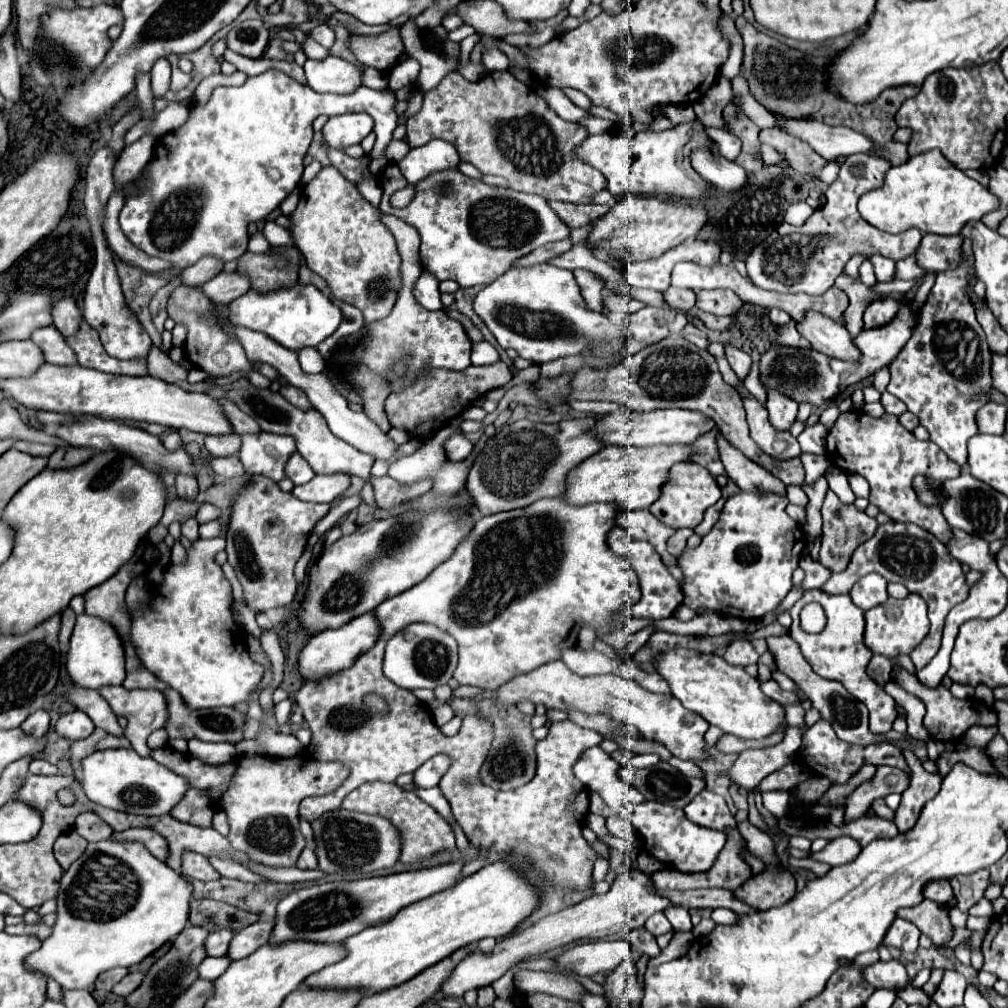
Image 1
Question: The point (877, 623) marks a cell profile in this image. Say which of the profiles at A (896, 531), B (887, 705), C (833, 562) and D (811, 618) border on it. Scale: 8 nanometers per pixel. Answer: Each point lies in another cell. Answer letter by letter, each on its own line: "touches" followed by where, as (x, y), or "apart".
A: touches (926, 616)
B: touches (863, 635)
C: apart
D: apart

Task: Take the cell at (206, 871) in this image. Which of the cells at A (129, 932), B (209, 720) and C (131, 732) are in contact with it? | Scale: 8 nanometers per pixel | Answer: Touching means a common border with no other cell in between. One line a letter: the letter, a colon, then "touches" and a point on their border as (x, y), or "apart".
A: touches (185, 876)
B: apart
C: apart

